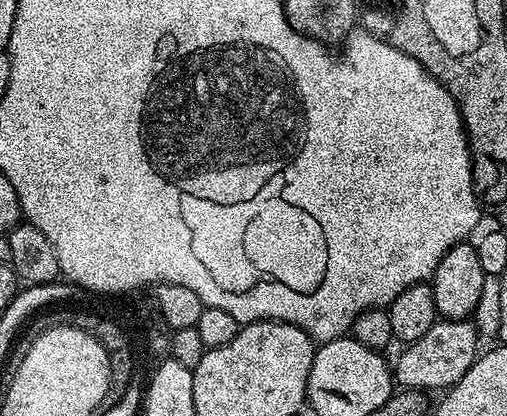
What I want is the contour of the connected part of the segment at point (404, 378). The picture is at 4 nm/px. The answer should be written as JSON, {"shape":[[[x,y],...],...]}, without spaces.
{"shape":[[[462,318],[438,320],[422,336],[422,340],[414,340],[403,347],[400,359],[394,362],[394,382],[397,387],[406,390],[447,391],[476,363],[478,351],[481,349],[480,338],[476,335],[475,321]]]}

